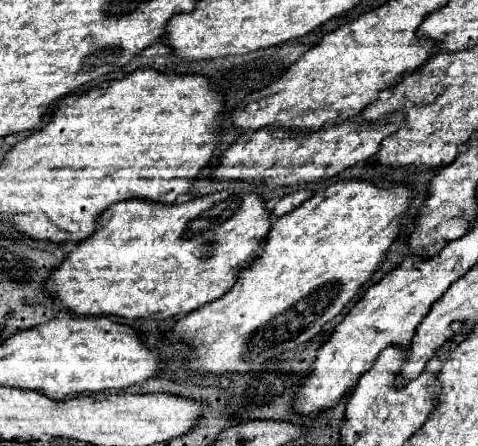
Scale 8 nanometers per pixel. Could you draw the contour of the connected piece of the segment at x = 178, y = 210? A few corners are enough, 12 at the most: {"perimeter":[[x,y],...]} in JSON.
{"perimeter":[[250,190],[122,200],[50,290],[76,314],[186,316],[264,252]]}

